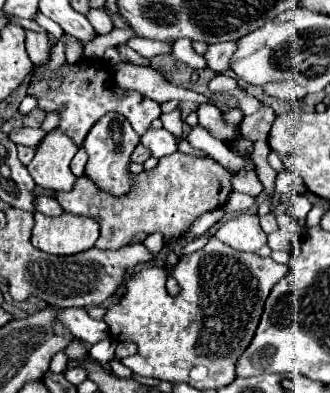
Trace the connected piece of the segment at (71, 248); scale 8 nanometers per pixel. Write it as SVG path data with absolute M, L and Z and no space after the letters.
M35 212L35 226L31 244L37 250L55 256L71 256L95 246L99 238L99 224L93 218L61 214L57 218Z

